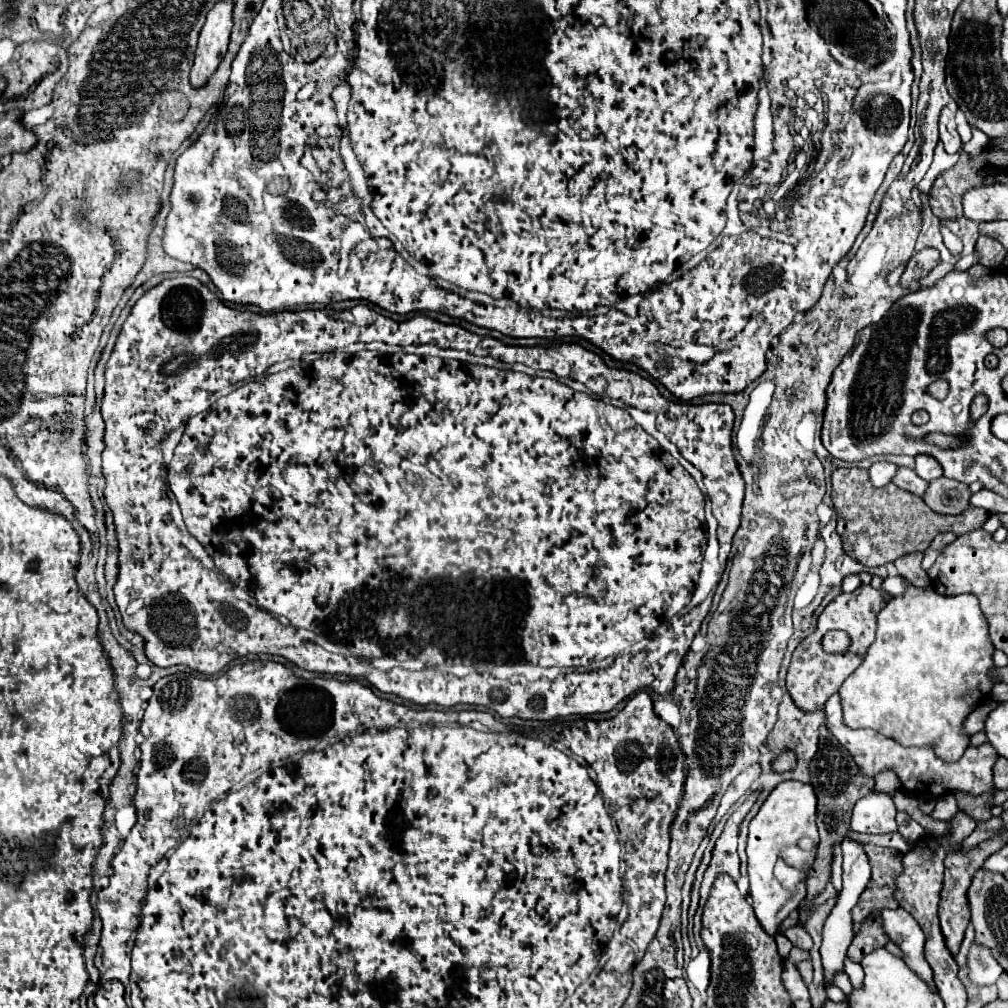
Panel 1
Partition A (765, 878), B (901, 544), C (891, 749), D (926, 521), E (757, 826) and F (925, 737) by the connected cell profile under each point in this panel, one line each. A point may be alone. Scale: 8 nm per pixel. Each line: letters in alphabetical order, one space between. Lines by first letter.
A E
B D
C
F

